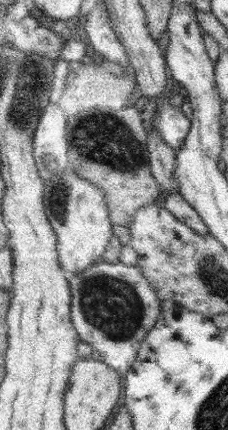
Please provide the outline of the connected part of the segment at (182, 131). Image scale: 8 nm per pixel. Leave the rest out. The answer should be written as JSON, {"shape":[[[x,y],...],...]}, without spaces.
{"shape":[[[159,100],[158,112],[154,125],[159,129],[164,141],[175,150],[182,149],[191,130],[191,119],[188,119],[179,107]]]}

